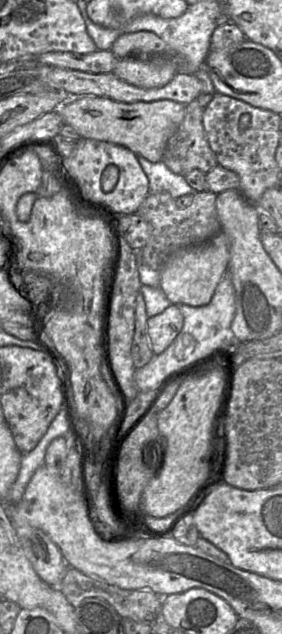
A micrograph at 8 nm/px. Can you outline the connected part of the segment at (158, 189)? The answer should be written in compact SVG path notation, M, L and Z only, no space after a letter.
M141 155L137 157L149 179L151 194L168 192L177 199L186 194L197 193L197 190L188 184L185 176L174 173L163 160L153 163Z

